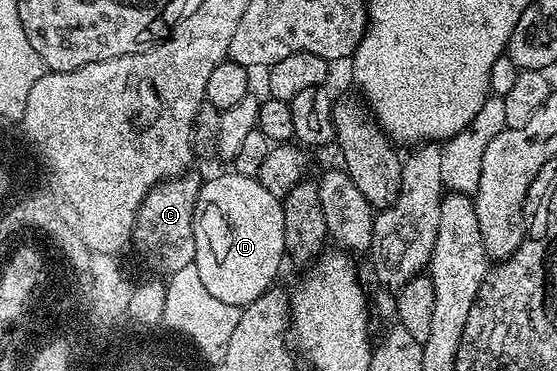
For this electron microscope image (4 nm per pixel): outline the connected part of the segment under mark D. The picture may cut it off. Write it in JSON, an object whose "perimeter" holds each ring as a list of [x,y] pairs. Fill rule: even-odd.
{"perimeter":[[[228,172],[204,181],[197,196],[193,232],[196,236],[194,265],[206,290],[217,296],[217,300],[242,308],[276,285],[278,278],[275,277],[285,266],[285,212],[282,201],[273,192],[261,188],[258,178]]]}

